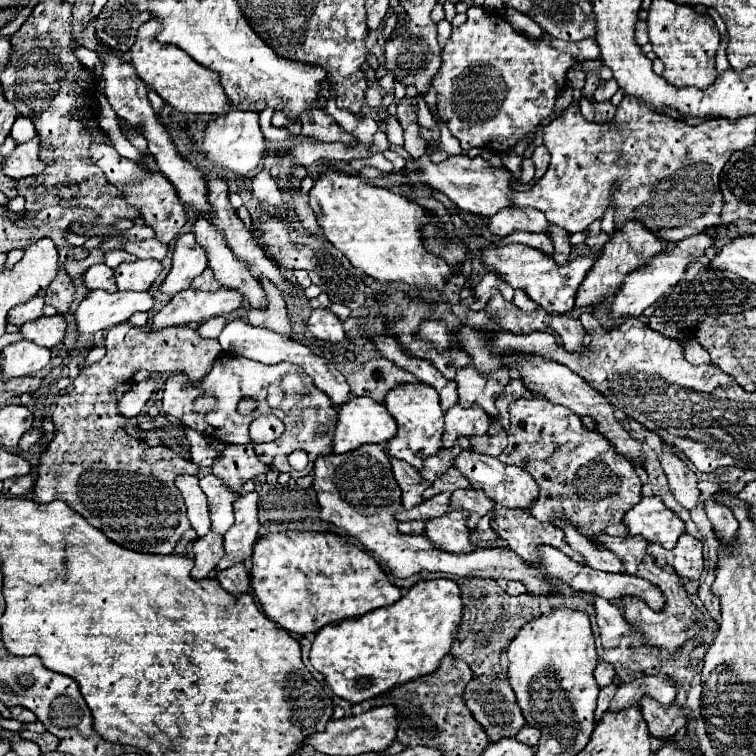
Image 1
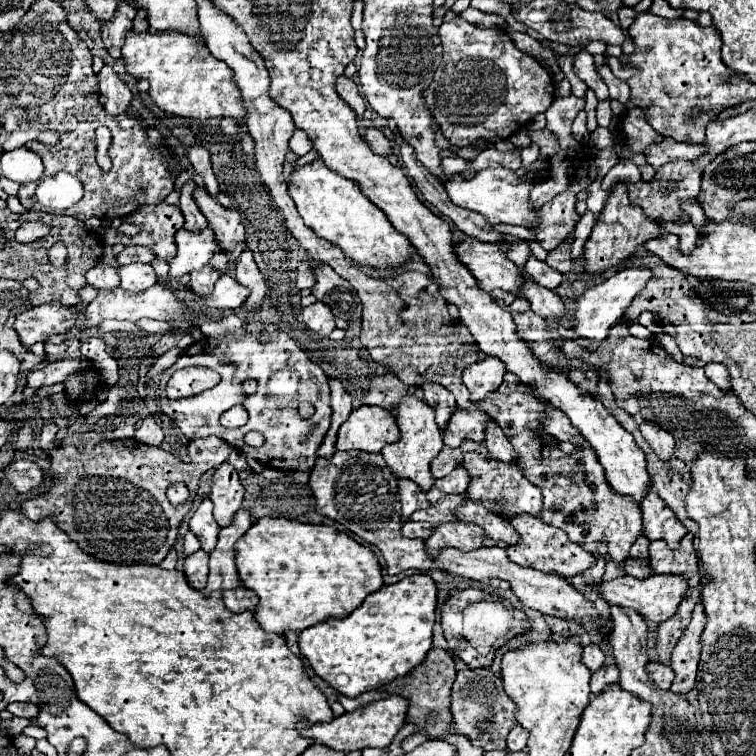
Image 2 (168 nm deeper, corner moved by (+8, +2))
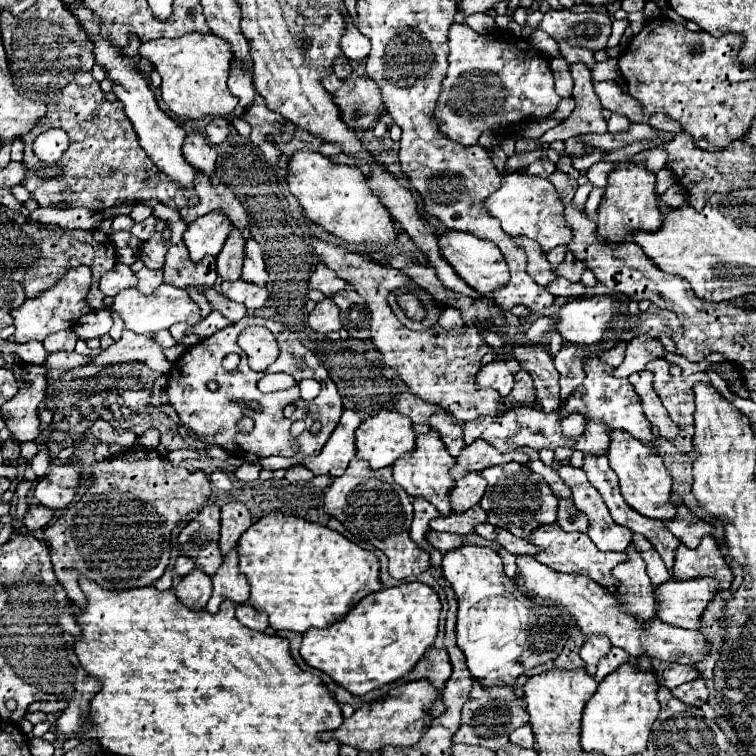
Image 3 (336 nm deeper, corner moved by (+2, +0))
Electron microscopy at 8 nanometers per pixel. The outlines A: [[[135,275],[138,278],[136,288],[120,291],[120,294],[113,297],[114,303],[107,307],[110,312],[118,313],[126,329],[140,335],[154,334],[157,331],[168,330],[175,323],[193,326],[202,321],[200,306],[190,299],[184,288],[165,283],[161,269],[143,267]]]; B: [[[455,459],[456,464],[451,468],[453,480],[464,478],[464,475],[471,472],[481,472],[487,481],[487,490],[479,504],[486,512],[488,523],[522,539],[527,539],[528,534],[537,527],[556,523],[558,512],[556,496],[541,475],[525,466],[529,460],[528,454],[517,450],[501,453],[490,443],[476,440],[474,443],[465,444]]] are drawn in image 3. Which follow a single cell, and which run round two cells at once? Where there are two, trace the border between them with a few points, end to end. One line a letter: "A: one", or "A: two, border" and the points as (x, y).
A: two, border (164, 282), (148, 293), (134, 288)
B: two, border (524, 464), (508, 461), (488, 466), (480, 471)

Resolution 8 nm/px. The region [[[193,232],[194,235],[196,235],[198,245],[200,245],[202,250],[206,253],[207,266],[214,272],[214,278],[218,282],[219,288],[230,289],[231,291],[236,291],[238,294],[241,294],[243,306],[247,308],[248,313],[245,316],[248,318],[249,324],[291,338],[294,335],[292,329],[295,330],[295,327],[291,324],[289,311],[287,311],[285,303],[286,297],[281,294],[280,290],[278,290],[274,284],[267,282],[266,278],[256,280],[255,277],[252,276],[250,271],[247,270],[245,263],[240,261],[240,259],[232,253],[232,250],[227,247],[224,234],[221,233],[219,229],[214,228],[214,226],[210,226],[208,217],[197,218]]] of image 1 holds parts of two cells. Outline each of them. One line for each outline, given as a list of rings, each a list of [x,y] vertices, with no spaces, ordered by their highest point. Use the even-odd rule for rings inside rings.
[[[197,218],[193,232],[194,235],[196,235],[198,245],[200,245],[206,253],[207,266],[214,272],[214,278],[218,282],[219,288],[230,289],[231,291],[236,291],[238,294],[241,294],[243,306],[245,307],[249,306],[255,310],[266,308],[268,300],[261,282],[252,276],[250,271],[247,270],[245,263],[240,261],[240,259],[232,253],[232,250],[227,247],[224,234],[221,233],[219,229],[214,228],[214,226],[210,226],[209,218]]]
[[[260,278],[259,282],[266,293],[268,305],[261,310],[251,309],[247,306],[248,313],[245,316],[248,318],[249,324],[291,338],[294,335],[292,329],[295,330],[295,327],[291,324],[289,311],[287,311],[286,297],[274,284],[267,282],[266,278]]]

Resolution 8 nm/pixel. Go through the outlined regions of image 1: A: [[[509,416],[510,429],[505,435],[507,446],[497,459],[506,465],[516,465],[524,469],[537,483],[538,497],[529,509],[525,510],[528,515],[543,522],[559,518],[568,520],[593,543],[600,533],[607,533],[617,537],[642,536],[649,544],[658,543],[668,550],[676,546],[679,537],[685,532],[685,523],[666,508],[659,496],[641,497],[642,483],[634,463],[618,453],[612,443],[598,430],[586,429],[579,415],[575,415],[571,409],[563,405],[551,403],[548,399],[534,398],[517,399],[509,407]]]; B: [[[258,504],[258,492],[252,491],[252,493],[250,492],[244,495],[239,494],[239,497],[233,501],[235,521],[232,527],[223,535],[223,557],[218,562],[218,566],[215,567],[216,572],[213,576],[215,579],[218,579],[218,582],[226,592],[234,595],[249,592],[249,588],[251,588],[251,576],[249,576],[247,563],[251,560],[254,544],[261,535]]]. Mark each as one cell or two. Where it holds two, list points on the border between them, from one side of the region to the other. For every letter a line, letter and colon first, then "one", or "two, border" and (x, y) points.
A: two, border (641, 497), (622, 518), (629, 535)
B: two, border (246, 563), (235, 562), (225, 569), (216, 571)

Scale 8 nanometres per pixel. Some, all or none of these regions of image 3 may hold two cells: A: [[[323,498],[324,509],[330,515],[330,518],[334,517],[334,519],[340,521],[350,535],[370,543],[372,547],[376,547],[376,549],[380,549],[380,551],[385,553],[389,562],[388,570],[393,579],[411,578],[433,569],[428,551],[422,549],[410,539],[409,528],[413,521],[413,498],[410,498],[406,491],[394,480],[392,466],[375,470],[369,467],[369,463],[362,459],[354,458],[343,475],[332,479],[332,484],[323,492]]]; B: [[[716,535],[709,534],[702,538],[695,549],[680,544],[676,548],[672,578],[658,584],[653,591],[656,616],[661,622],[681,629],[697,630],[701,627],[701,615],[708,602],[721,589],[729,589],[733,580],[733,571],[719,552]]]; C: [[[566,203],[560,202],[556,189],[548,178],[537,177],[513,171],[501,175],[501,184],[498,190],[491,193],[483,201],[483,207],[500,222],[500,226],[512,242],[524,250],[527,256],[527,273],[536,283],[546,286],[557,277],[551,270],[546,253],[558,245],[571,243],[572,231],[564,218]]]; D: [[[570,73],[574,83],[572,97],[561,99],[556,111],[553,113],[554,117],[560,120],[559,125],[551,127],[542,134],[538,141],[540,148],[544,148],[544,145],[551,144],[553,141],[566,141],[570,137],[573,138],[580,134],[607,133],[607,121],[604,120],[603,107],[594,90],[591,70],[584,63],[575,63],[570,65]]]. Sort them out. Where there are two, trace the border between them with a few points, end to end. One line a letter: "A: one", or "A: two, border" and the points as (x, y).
A: one
B: two, border (672, 577), (685, 579), (710, 576), (716, 582), (719, 589)
C: two, border (511, 236), (529, 237), (545, 253)
D: two, border (572, 97), (575, 103), (574, 108), (567, 117), (560, 121)

